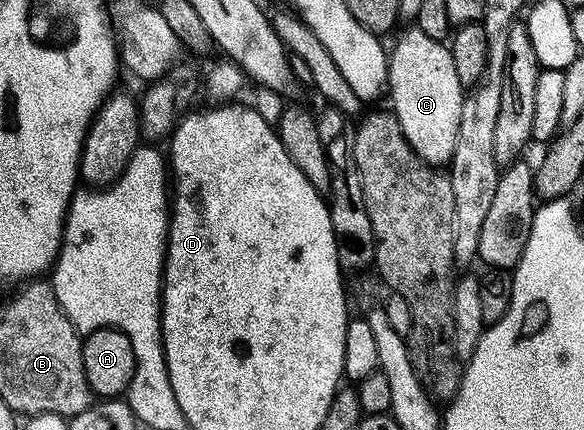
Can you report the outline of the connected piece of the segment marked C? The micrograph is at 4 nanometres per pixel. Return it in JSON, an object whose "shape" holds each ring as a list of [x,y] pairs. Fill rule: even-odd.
{"shape":[[[407,26],[403,28],[404,32],[395,40],[395,45],[390,45],[389,59],[387,61],[387,88],[389,96],[391,92],[390,107],[395,113],[397,122],[401,126],[401,130],[405,134],[405,138],[413,146],[413,150],[418,154],[426,164],[432,166],[447,166],[450,165],[451,155],[453,154],[453,146],[457,142],[457,126],[461,122],[461,106],[463,105],[463,97],[465,95],[465,85],[461,82],[461,78],[457,74],[457,70],[453,70],[453,54],[450,47],[442,40],[434,40],[429,38],[425,33],[422,33],[416,26]]]}

